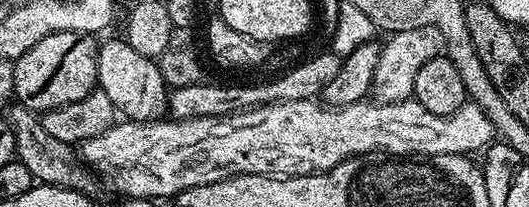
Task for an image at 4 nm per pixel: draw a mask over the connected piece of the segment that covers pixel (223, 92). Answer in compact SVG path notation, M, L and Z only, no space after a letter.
M335 52L327 53L316 54L313 58L298 63L293 70L286 71L281 78L276 78L273 82L264 82L261 86L208 86L209 84L177 86L171 91L168 99L168 110L171 117L176 120L206 116L220 118L224 114L235 114L242 110L250 110L253 106L263 106L266 102L319 99L326 84L330 84L330 80L338 76L342 65L341 55Z

